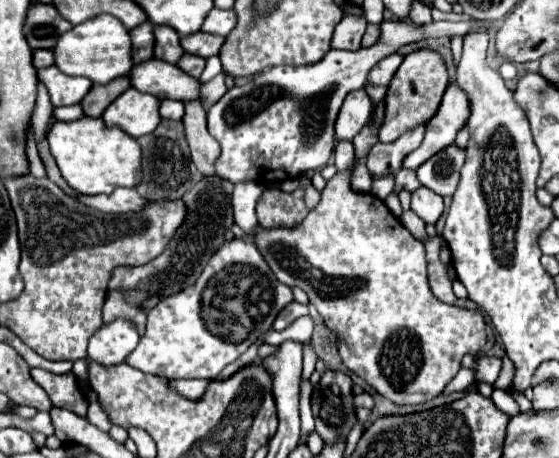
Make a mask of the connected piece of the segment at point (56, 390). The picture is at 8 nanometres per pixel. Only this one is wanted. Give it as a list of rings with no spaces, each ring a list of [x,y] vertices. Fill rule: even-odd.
[[[33,368],[31,376],[47,392],[53,406],[73,410],[75,414],[87,414],[89,398],[79,388],[75,374],[71,374],[71,372],[53,374],[53,372],[47,372],[47,370],[41,370],[41,368]]]

